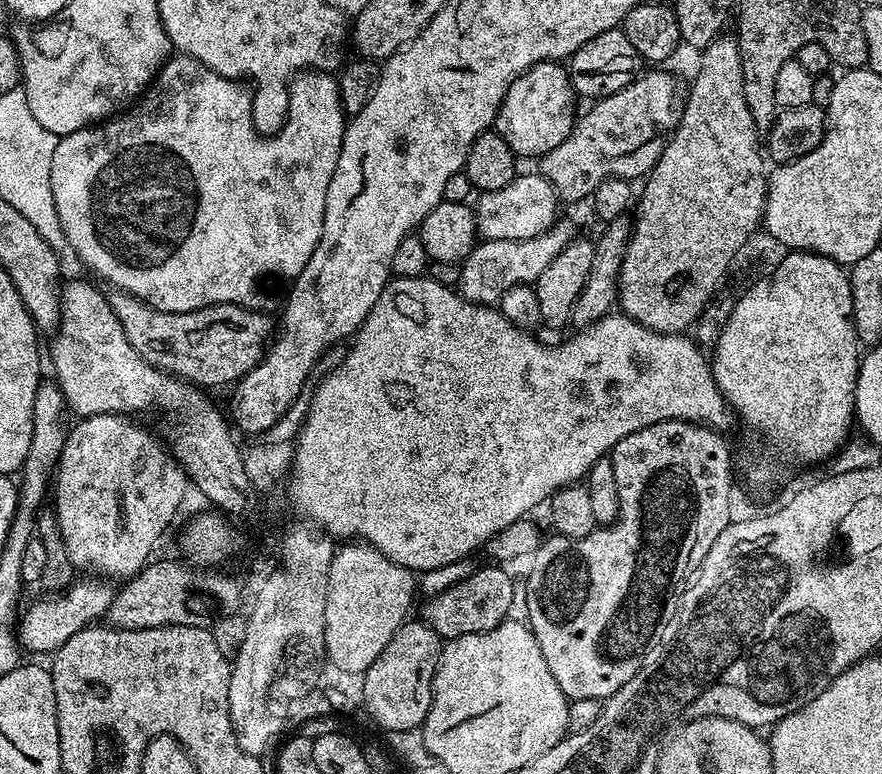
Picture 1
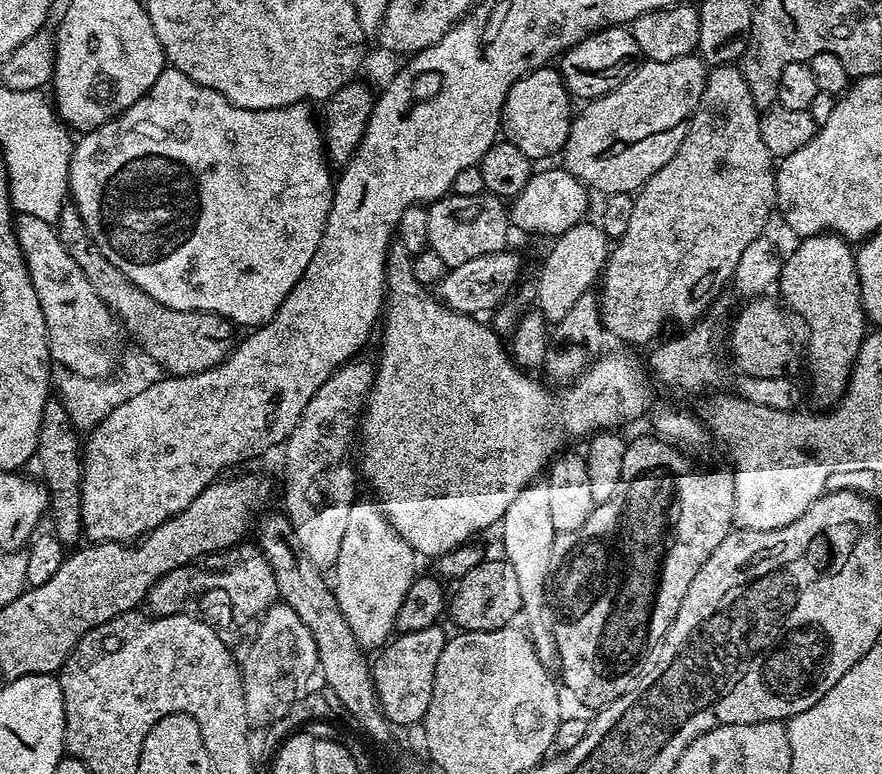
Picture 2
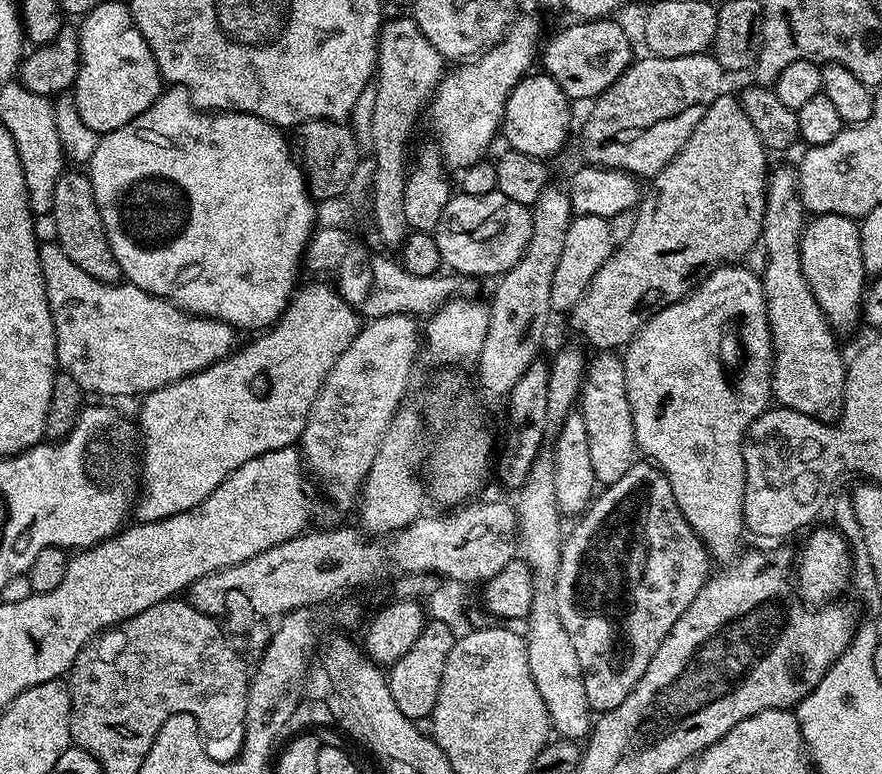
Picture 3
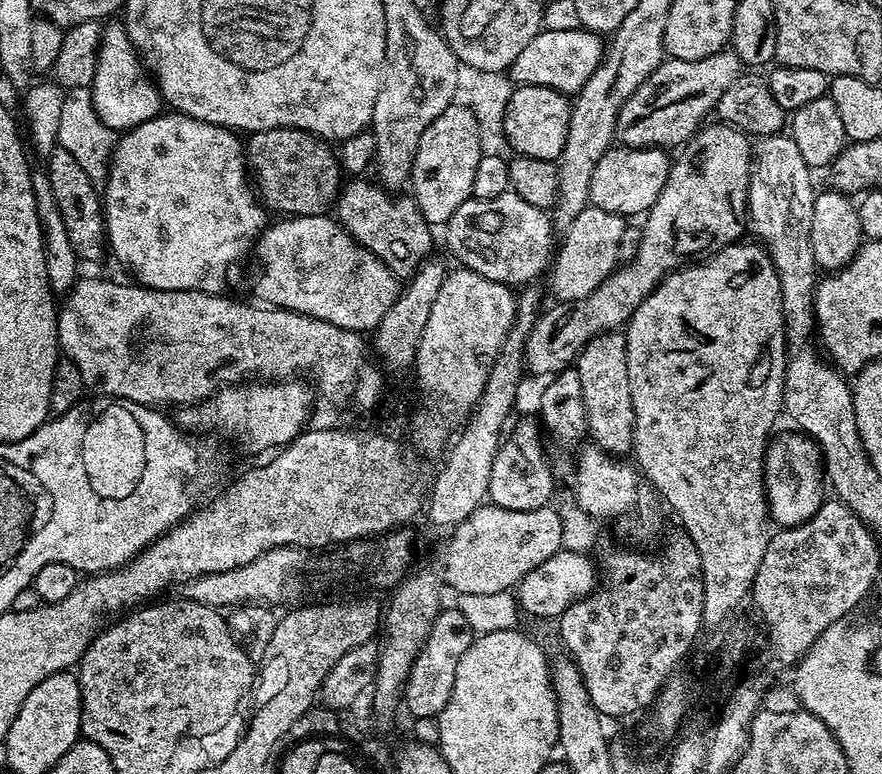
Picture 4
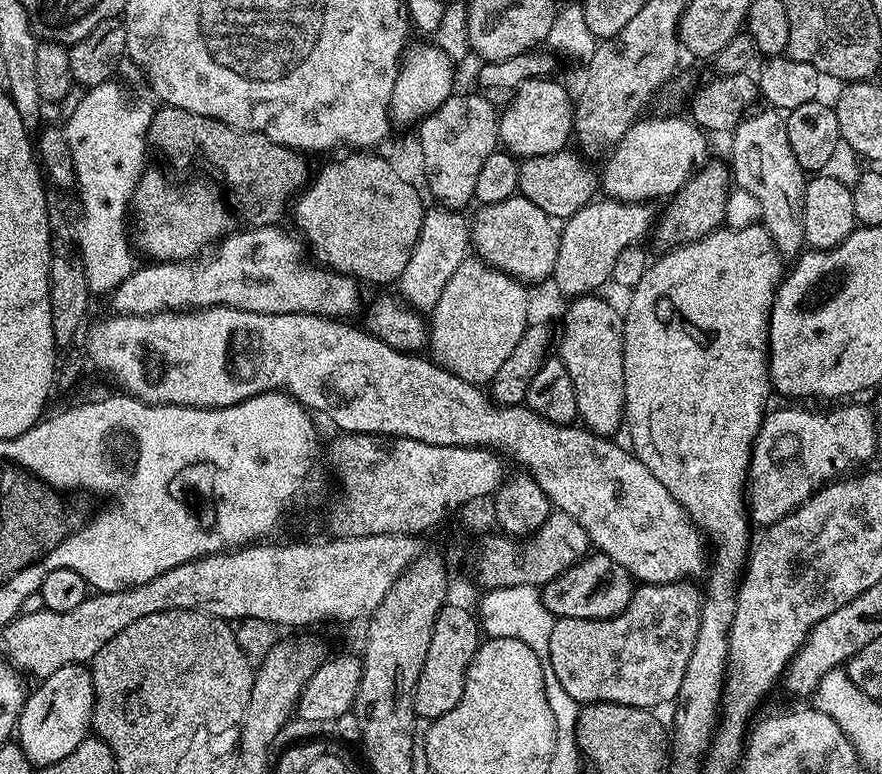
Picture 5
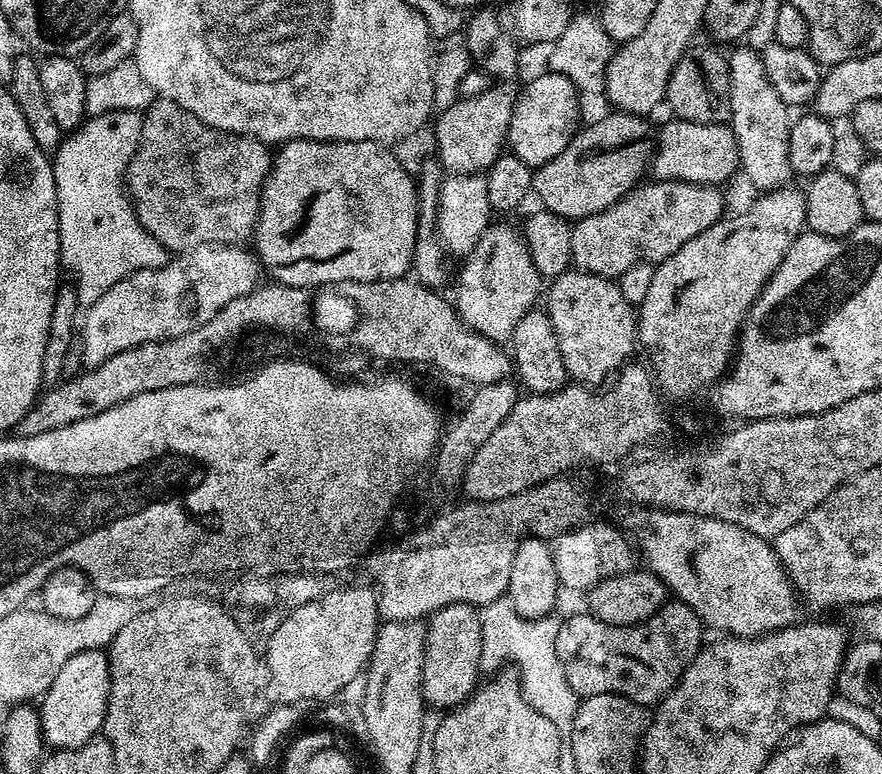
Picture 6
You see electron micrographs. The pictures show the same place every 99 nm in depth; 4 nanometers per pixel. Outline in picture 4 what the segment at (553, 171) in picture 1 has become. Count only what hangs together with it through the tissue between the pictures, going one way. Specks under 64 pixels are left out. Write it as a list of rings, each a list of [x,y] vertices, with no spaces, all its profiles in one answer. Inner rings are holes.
[[[731,50],[710,54],[710,58],[698,58],[698,62],[682,62],[668,58],[638,86],[638,90],[634,90],[634,94],[630,94],[630,98],[626,98],[620,112],[623,114],[624,120],[634,120],[634,118],[650,112],[652,108],[670,104],[670,102],[674,102],[686,94],[692,94],[696,90],[704,90],[704,98],[708,102],[713,100],[716,103],[722,90],[726,90],[726,86],[730,86],[730,82],[734,82],[741,72],[740,59]]]

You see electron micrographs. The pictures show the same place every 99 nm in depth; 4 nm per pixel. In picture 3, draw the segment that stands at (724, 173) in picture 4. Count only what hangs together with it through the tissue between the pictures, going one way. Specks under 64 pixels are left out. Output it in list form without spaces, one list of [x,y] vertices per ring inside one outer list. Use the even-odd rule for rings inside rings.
[[[722,94],[712,102],[711,106],[706,110],[702,122],[698,122],[698,126],[694,126],[690,138],[686,138],[686,146],[682,146],[682,150],[678,150],[675,158],[657,176],[651,177],[649,184],[652,185],[643,189],[640,203],[635,209],[636,221],[634,222],[634,230],[630,233],[630,238],[626,238],[626,242],[613,251],[612,257],[601,266],[598,274],[594,274],[594,278],[590,282],[588,289],[585,290],[583,298],[577,302],[575,308],[571,309],[572,328],[585,340],[585,342],[583,341],[585,345],[593,344],[593,349],[596,350],[623,349],[635,338],[637,330],[643,326],[644,321],[657,308],[665,308],[668,304],[678,302],[681,298],[688,295],[709,272],[713,272],[725,262],[743,261],[745,259],[743,256],[755,244],[757,247],[761,243],[764,235],[764,207],[766,206],[764,194],[768,191],[768,177],[770,175],[768,159],[770,159],[770,156],[764,147],[764,143],[758,138],[758,130],[754,130],[750,118],[746,118],[746,110],[742,110],[739,99],[735,95],[728,95]]]

